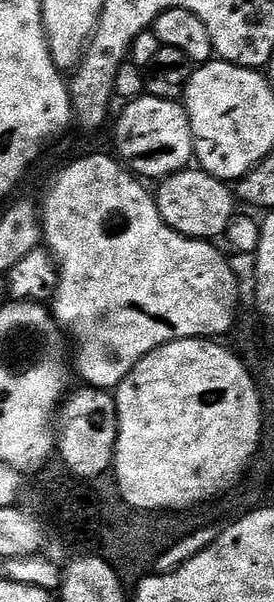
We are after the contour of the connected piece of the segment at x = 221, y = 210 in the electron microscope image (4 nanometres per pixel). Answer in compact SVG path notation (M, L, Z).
M187 170L178 176L172 176L158 185L157 203L159 205L159 213L165 223L173 230L177 230L182 236L188 236L191 240L205 240L208 242L218 241L218 236L221 238L228 235L228 228L232 221L236 219L235 202L237 196L234 191L231 192L226 183L218 180L215 176L210 176L202 170Z

